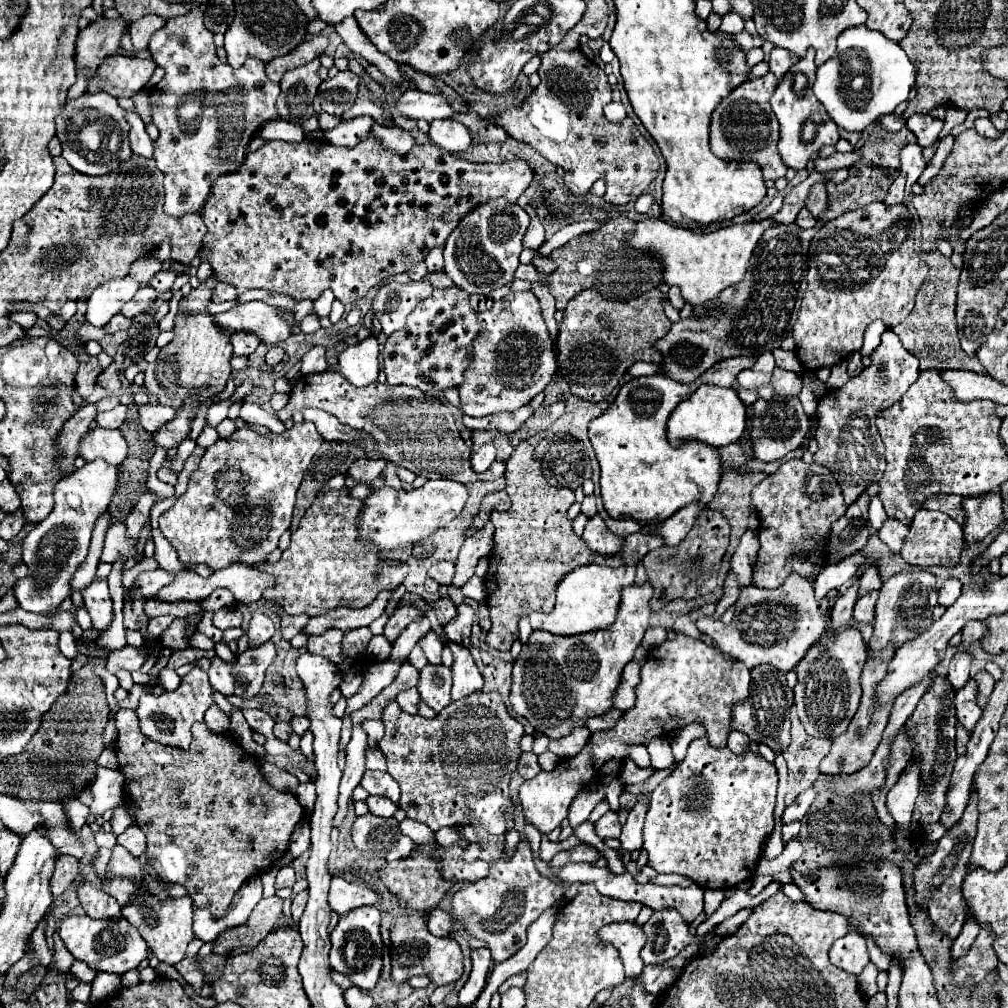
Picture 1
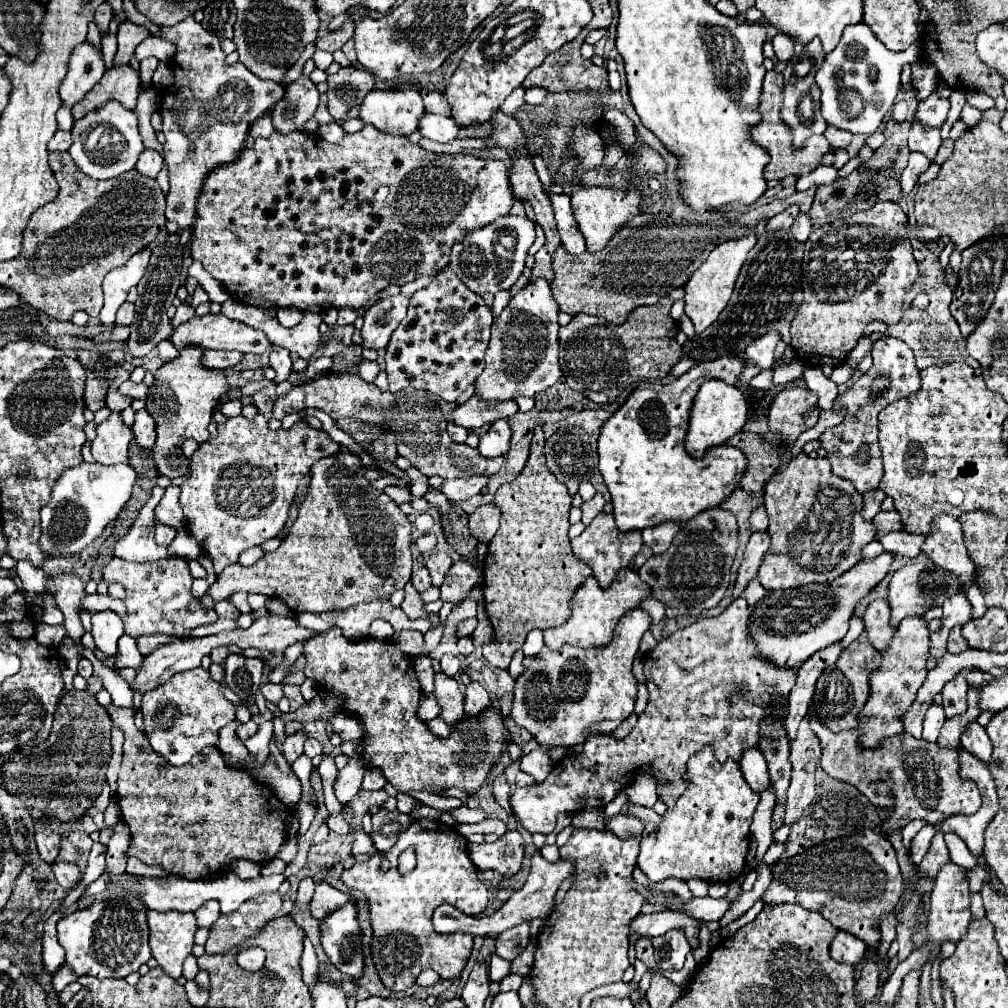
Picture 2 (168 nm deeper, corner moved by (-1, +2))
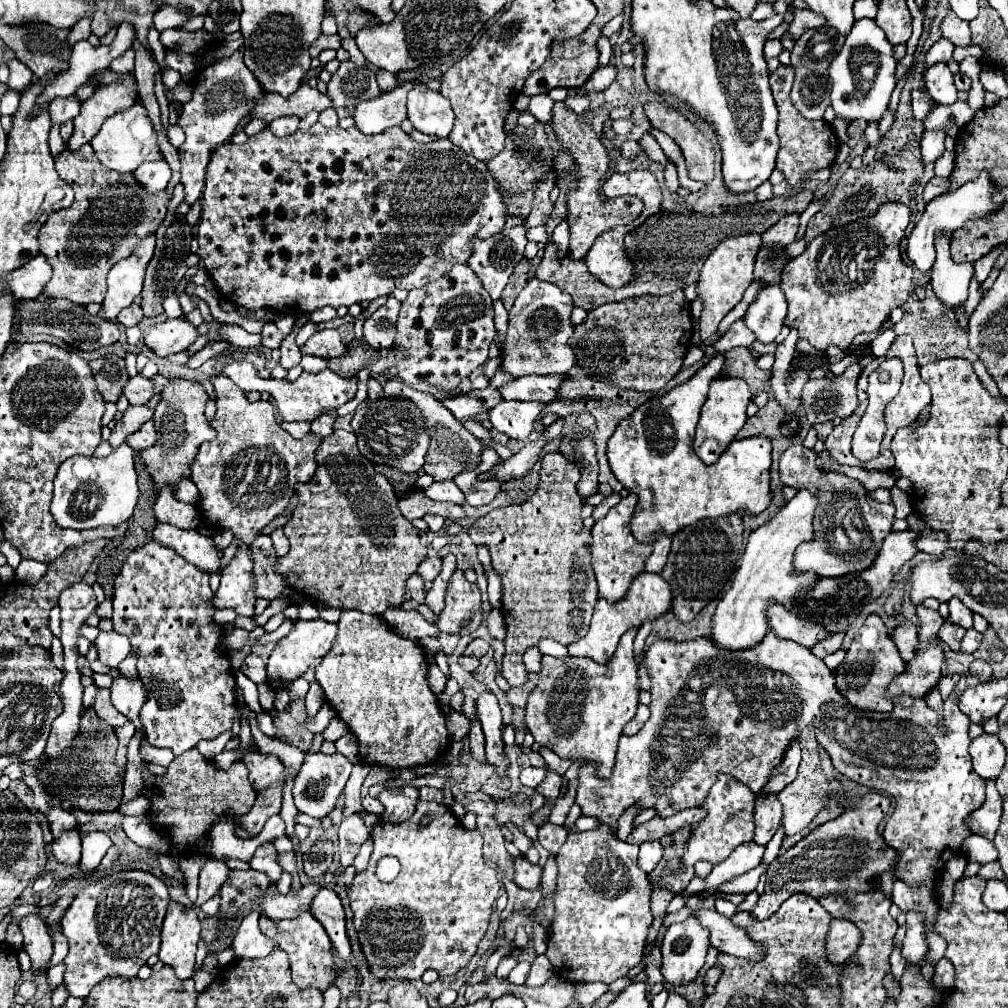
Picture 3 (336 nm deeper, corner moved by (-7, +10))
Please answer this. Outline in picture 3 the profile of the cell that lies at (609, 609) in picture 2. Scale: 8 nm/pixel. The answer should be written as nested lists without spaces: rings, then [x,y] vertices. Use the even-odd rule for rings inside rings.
[[[642,572],[642,574],[638,574],[638,578],[632,580],[628,594],[622,600],[612,602],[612,604],[604,598],[596,600],[596,608],[594,608],[594,616],[592,616],[588,634],[584,638],[574,640],[574,644],[568,646],[568,652],[570,652],[570,656],[590,656],[592,660],[606,662],[614,654],[620,636],[628,628],[640,628],[640,624],[646,618],[656,618],[656,616],[664,614],[666,610],[670,610],[670,604],[672,604],[672,592],[670,592],[670,586],[664,582],[664,578],[660,574]]]

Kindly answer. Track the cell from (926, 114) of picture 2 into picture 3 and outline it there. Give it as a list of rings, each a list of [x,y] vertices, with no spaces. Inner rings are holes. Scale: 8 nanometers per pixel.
[[[936,64],[926,72],[926,88],[928,94],[938,104],[954,104],[956,102],[956,86],[952,80],[952,74],[946,64]]]

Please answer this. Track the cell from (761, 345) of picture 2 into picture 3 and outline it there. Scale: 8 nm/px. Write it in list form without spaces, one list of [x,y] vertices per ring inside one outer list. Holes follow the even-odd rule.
[[[768,286],[762,288],[756,300],[750,304],[744,322],[754,332],[756,340],[770,344],[780,334],[786,314],[788,314],[788,304],[784,292],[778,286]]]

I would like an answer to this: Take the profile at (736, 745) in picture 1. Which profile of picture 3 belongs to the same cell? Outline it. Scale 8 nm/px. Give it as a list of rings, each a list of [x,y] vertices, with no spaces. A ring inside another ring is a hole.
[[[772,792],[758,794],[756,798],[758,800],[756,800],[756,814],[754,814],[754,824],[756,824],[754,842],[768,844],[782,818],[782,804],[778,796]]]

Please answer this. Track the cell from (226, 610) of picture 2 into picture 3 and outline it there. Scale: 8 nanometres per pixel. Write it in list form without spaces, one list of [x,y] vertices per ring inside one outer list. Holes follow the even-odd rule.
[[[222,374],[214,376],[212,384],[218,396],[216,418],[210,422],[216,430],[216,438],[200,446],[196,462],[190,466],[190,480],[200,492],[196,508],[202,522],[218,530],[230,530],[234,540],[240,542],[234,558],[220,574],[220,588],[214,594],[214,606],[232,608],[240,616],[254,616],[256,596],[252,592],[250,542],[262,534],[266,524],[286,510],[296,484],[314,476],[314,452],[322,438],[314,432],[306,434],[302,440],[292,438],[280,428],[270,402],[248,402],[244,392]]]

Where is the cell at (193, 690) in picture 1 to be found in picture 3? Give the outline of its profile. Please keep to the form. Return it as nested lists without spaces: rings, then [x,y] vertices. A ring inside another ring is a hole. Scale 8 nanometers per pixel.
[[[154,540],[128,552],[116,576],[114,628],[130,638],[138,656],[146,656],[138,664],[148,690],[140,720],[148,742],[156,748],[170,748],[176,756],[204,738],[212,740],[230,730],[236,712],[234,672],[226,652],[218,648],[212,598],[208,574]]]

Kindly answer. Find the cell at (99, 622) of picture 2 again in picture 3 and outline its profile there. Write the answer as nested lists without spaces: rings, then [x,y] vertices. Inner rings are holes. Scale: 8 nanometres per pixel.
[[[116,630],[100,632],[96,638],[96,648],[98,648],[98,658],[110,668],[118,668],[118,664],[130,654],[130,642]]]

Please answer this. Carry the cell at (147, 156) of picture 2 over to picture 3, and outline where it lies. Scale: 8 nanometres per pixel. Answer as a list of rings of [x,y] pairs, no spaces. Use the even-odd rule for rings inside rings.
[[[162,158],[162,160],[154,160],[154,162],[146,162],[146,164],[140,164],[136,170],[134,170],[134,176],[136,180],[148,190],[148,192],[158,192],[158,190],[164,190],[170,176],[172,176],[172,170],[168,166],[168,162]]]

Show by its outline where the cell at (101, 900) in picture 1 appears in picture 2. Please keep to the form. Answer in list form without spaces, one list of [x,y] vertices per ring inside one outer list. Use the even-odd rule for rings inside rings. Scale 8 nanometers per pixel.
[[[54,862],[52,864],[52,872],[56,876],[56,882],[64,888],[72,888],[72,886],[78,886],[80,884],[80,870],[76,864],[70,864],[70,862]]]

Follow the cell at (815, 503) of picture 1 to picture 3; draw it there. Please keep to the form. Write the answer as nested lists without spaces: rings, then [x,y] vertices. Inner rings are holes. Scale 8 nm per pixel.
[[[794,444],[782,454],[780,480],[784,486],[790,486],[794,490],[810,490],[818,500],[814,516],[814,540],[802,542],[796,548],[796,572],[814,572],[818,576],[844,576],[850,572],[866,570],[874,562],[882,540],[890,534],[894,504],[880,504],[854,478],[818,470],[816,452],[802,444]]]

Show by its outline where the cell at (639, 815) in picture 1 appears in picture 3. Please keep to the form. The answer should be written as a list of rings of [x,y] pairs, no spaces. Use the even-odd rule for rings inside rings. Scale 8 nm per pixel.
[[[600,824],[588,832],[570,832],[568,840],[556,854],[558,878],[556,878],[556,918],[550,928],[546,956],[558,976],[564,980],[578,982],[604,982],[610,984],[616,978],[628,974],[634,966],[640,964],[644,954],[644,940],[652,924],[650,914],[650,896],[652,888],[636,864],[638,846],[620,840],[606,824]]]

